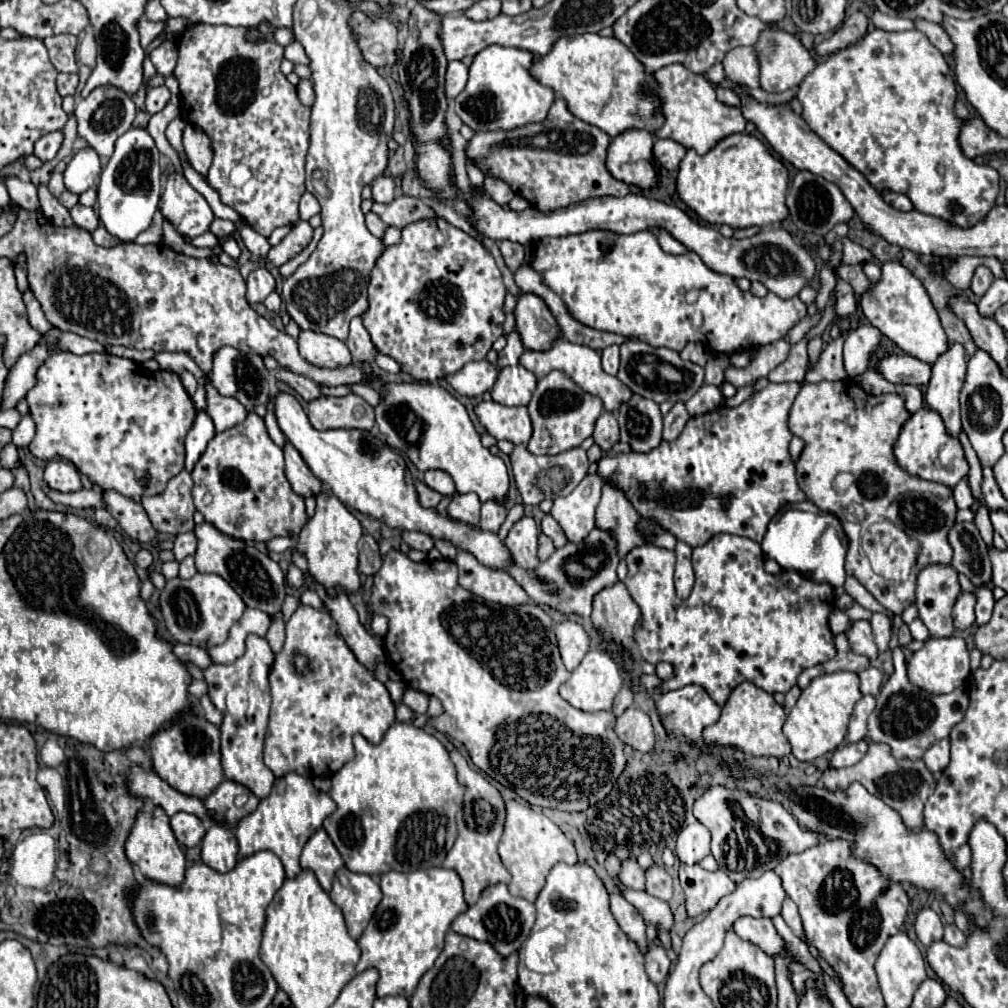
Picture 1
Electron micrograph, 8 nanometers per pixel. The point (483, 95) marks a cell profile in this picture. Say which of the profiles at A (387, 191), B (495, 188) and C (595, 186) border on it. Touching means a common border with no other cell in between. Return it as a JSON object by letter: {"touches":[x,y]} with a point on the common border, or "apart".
{"A":"apart","B":"apart","C":{"touches":[521,125]}}

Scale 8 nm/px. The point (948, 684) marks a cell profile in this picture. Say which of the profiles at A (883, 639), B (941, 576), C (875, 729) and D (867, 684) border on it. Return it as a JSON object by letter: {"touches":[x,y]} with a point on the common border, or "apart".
{"A":"apart","B":{"touches":[943,636]},"C":{"touches":[925,689]},"D":"apart"}

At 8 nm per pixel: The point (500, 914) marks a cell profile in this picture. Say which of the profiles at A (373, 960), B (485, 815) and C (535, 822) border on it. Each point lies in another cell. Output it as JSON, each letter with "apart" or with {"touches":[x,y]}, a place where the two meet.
{"A":{"touches":[456,917]},"B":{"touches":[484,889]},"C":{"touches":[517,895]}}

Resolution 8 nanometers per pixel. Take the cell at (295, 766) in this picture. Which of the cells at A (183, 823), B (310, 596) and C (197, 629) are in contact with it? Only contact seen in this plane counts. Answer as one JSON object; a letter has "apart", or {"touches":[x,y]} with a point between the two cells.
{"A":"apart","B":{"touches":[313,607]},"C":"apart"}

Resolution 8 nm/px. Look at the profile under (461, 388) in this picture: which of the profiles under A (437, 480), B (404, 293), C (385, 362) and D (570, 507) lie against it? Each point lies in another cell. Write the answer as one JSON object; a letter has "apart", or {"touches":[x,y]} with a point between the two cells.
{"A":"apart","B":{"touches":[464,365]},"C":"apart","D":"apart"}

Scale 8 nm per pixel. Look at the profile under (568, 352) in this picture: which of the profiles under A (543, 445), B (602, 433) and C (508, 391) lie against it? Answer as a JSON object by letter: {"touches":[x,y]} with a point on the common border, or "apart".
{"A":{"touches":[576,383]},"B":{"touches":[610,412]},"C":{"touches":[529,370]}}

